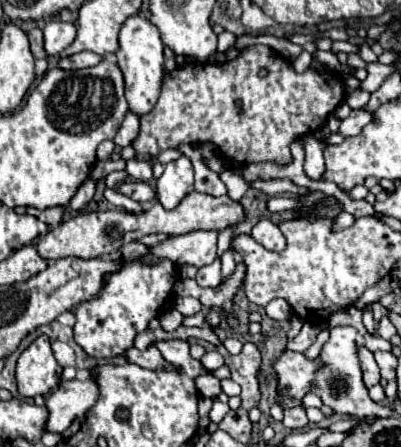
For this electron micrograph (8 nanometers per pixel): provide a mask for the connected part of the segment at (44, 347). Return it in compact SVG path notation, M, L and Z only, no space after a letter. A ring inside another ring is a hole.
M38 336L18 358L16 382L22 396L48 394L60 384L62 366L56 362L48 336Z

